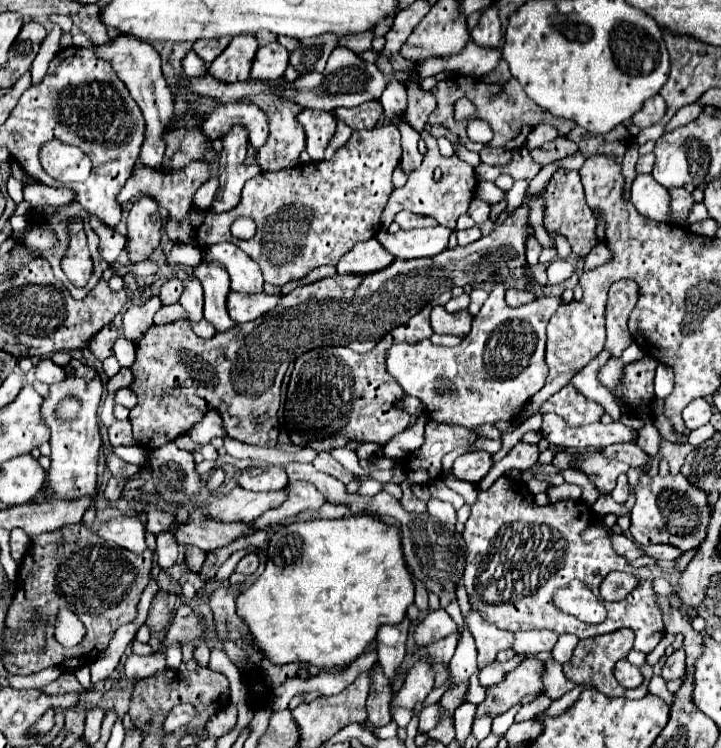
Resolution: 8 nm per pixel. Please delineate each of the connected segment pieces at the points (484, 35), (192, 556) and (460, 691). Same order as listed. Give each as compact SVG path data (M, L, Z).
M488 7L480 17L480 23L472 29L472 41L476 45L486 45L490 49L496 49L500 45L500 39L502 39L502 23L498 19L496 9Z
M188 545L186 547L186 559L188 559L188 567L190 567L190 571L200 571L200 567L202 567L202 563L204 563L204 551L200 551L198 547L192 547L192 545Z
M466 683L464 685L458 685L458 687L454 687L454 689L450 689L450 691L446 691L444 695L442 695L442 705L448 709L448 715L452 715L454 713L454 709L462 703L462 699L464 699L464 693L466 693Z

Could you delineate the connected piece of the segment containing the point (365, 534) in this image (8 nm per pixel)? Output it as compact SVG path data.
M348 515L348 517L340 517L340 519L314 519L314 521L306 521L306 523L292 523L286 529L278 531L270 539L270 545L266 551L268 561L266 561L264 573L246 589L246 593L240 593L240 597L238 597L238 615L244 617L244 621L250 625L250 633L256 641L256 645L264 651L264 655L270 657L270 661L276 665L284 665L284 663L292 663L292 661L300 661L300 663L310 661L312 665L316 665L320 669L344 667L344 665L352 663L376 639L376 633L382 625L398 625L406 617L408 607L414 603L414 581L412 581L412 575L404 561L398 529L400 529L398 525L388 525L388 523L368 517L368 515Z

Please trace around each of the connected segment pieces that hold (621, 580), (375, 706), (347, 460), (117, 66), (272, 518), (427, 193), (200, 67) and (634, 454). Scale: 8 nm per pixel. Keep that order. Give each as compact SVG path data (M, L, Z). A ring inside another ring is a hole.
M614 571L614 573L608 573L606 579L602 581L600 595L606 601L620 601L624 597L624 593L630 593L636 585L638 585L638 579L634 575Z
M374 665L374 669L372 669L372 687L370 687L366 709L368 709L368 721L376 729L384 727L386 723L392 721L390 709L388 709L390 699L392 699L392 689L388 685L388 679L382 673L382 669L378 665Z
M338 447L338 449L332 449L330 451L334 455L334 459L338 459L338 463L342 463L348 471L352 471L358 479L368 479L368 475L364 473L364 469L360 467L358 459L356 459L356 453L352 449L346 449L346 447Z
M78 33L72 36L72 44L78 48L94 49L100 57L104 57L104 61L108 61L112 65L116 75L124 81L132 99L138 103L138 107L142 109L144 119L146 119L146 139L144 139L144 145L142 145L140 159L146 167L152 167L156 171L162 169L162 155L164 155L164 149L166 149L166 145L162 141L162 135L166 133L166 129L172 121L174 99L172 99L168 83L162 75L158 51L150 43L138 41L138 37L126 37L124 33L118 33L118 35L110 37L108 45L92 45L92 41L85 34Z
M296 481L288 485L288 499L278 509L270 509L270 513L264 513L256 521L252 521L252 525L256 529L266 529L272 523L280 523L288 517L296 517L304 509L320 509L324 503L326 499L318 489L314 489L314 485L306 481Z
M422 131L422 139L428 147L426 155L424 155L424 161L422 165L408 177L408 183L402 187L402 189L396 189L392 191L390 195L390 201L386 205L386 209L382 211L382 225L384 229L388 229L388 225L394 221L394 215L398 211L412 211L412 213L420 213L420 215L432 215L434 219L438 219L440 225L448 227L448 229L456 229L456 219L468 211L468 205L474 197L474 191L476 191L476 175L474 175L474 169L464 163L462 159L458 159L456 155L454 157L444 157L440 155L438 151L438 145L436 145L436 137L432 137L428 131ZM434 169L442 169L442 177L436 181L434 179Z
M190 51L184 59L182 59L182 67L184 67L184 73L188 75L188 77L194 77L194 75L204 75L206 71L208 71L208 67L206 67L206 63L194 53L194 51Z
M632 443L608 445L608 447L600 449L600 453L606 457L614 457L616 461L624 461L630 467L638 467L638 465L644 465L648 461L648 455L638 445L632 445Z

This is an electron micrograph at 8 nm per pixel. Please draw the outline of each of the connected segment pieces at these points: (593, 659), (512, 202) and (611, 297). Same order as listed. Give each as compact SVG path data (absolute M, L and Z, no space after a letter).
M618 629L614 633L608 633L608 635L598 635L598 637L592 637L592 639L580 639L576 649L574 649L574 655L568 663L564 663L564 675L580 685L580 683L592 683L600 693L606 693L608 697L630 697L630 699L640 699L648 693L646 687L640 687L640 689L624 689L616 679L614 679L614 663L618 659L624 659L630 649L632 649L632 643L634 643L634 631L632 629Z
M516 181L514 187L506 193L506 199L508 199L508 207L502 211L502 215L498 215L498 219L494 221L494 229L498 229L514 209L518 209L522 205L522 199L524 199L524 193L526 193L526 187L528 187L528 181Z
M624 279L615 282L608 292L606 304L606 351L610 357L620 357L620 353L632 343L628 331L628 315L634 309L639 297L637 284Z

